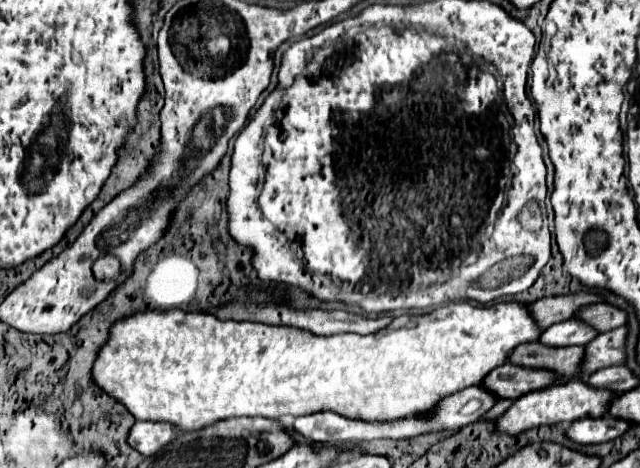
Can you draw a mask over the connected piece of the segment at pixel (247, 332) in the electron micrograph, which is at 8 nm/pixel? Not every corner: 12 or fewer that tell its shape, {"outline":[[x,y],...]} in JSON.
{"outline":[[522,303],[372,335],[182,309],[116,321],[138,421],[432,409],[538,341]]}

